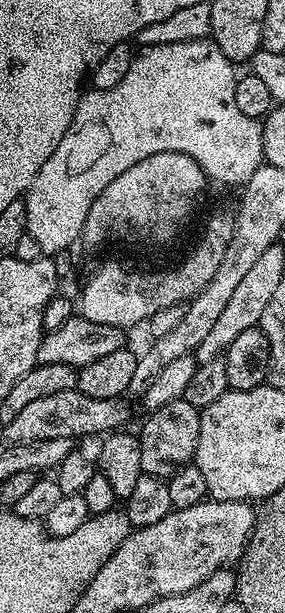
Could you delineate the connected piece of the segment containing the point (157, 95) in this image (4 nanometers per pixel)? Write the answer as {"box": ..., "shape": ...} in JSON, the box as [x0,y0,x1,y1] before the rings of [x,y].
{"box":[22,37,264,256],"shape":[[[205,37],[192,39],[189,42],[149,46],[140,53],[133,57],[130,72],[126,72],[126,76],[122,79],[122,84],[118,84],[118,88],[92,90],[81,97],[80,103],[76,106],[76,115],[72,117],[70,128],[66,128],[66,136],[62,136],[58,148],[54,148],[54,152],[50,152],[50,160],[46,160],[46,164],[42,164],[42,168],[38,168],[38,176],[34,176],[34,180],[29,184],[26,193],[23,195],[22,201],[26,208],[26,224],[28,225],[26,232],[30,236],[34,236],[34,240],[38,240],[38,248],[45,255],[53,256],[60,250],[75,247],[75,242],[79,243],[81,241],[86,216],[90,216],[90,208],[94,204],[94,200],[98,200],[98,196],[102,196],[102,188],[106,188],[106,184],[110,184],[110,180],[122,176],[122,172],[126,172],[126,168],[134,168],[134,164],[138,164],[138,160],[146,160],[146,156],[154,156],[158,152],[182,152],[194,159],[203,168],[205,175],[211,181],[213,178],[216,182],[225,182],[226,185],[236,186],[236,188],[243,187],[244,183],[250,180],[250,176],[254,176],[254,172],[264,162],[262,125],[257,119],[245,116],[239,110],[237,102],[234,101],[238,77],[237,67],[229,58],[222,56],[216,42]]]}

